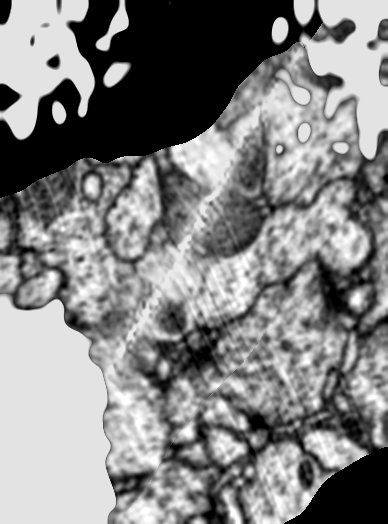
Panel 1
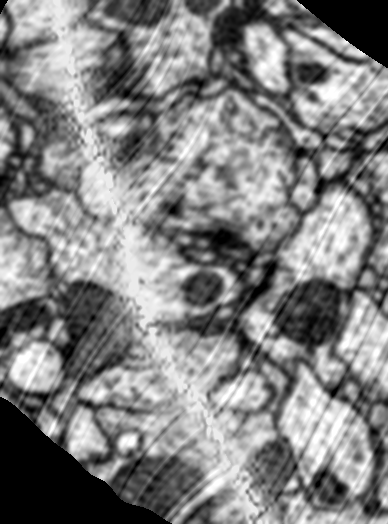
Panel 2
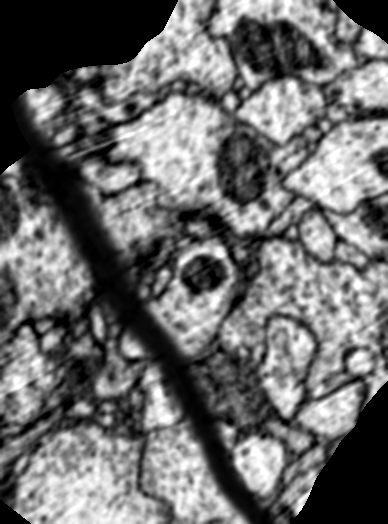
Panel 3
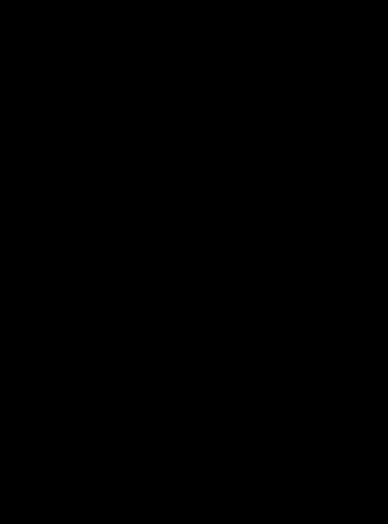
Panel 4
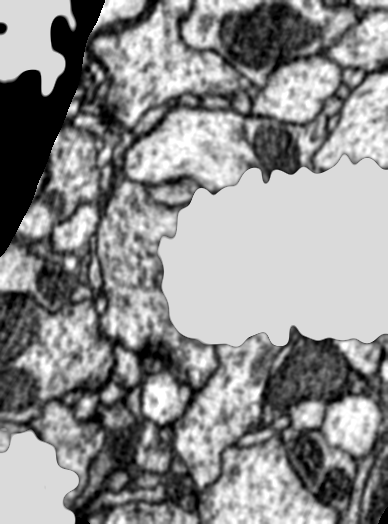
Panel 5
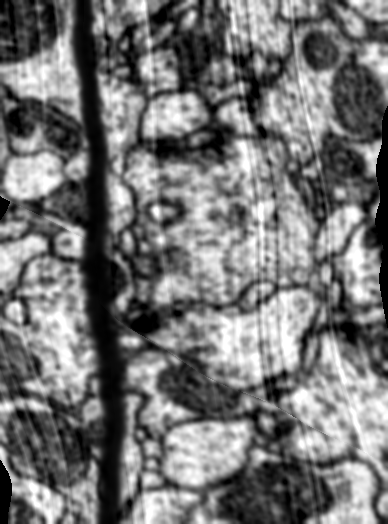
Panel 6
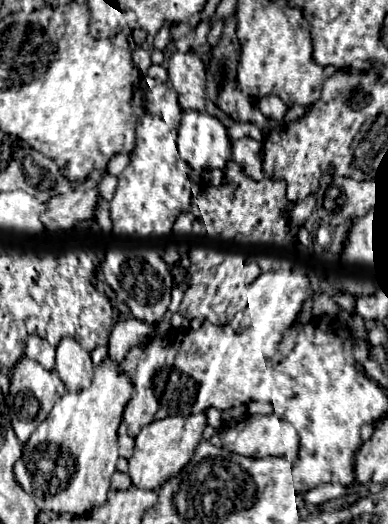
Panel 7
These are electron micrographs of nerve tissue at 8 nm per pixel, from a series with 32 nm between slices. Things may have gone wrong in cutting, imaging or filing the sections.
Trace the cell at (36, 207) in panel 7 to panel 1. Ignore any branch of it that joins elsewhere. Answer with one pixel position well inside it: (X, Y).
(195, 153)

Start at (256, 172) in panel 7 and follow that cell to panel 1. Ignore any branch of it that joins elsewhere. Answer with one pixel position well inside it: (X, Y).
(357, 301)

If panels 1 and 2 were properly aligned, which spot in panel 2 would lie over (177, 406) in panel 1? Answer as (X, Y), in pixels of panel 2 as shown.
(285, 225)

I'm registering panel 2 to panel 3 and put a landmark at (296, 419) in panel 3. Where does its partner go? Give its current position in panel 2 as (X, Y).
(79, 399)

